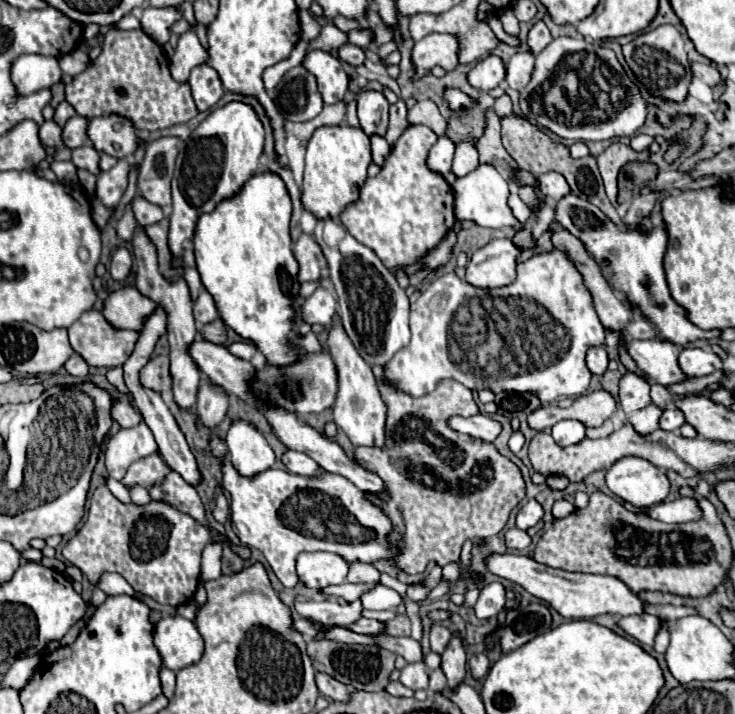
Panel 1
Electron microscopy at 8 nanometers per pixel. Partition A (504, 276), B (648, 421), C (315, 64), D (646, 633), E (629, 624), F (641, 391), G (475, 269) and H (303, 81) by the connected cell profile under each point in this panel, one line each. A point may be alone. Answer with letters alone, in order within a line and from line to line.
A G
B F
C
D E
H

